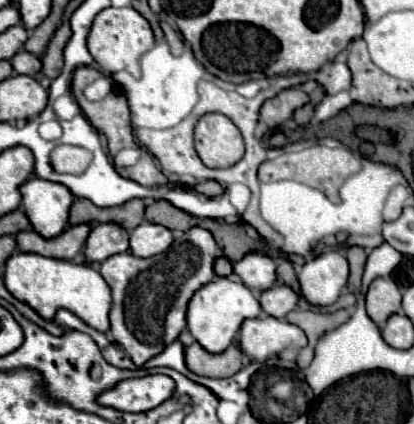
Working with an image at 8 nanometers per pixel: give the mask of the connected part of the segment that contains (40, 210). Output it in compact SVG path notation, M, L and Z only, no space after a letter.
M30 178L20 186L22 206L32 228L44 236L54 238L68 226L68 210L72 206L72 192L50 180Z

